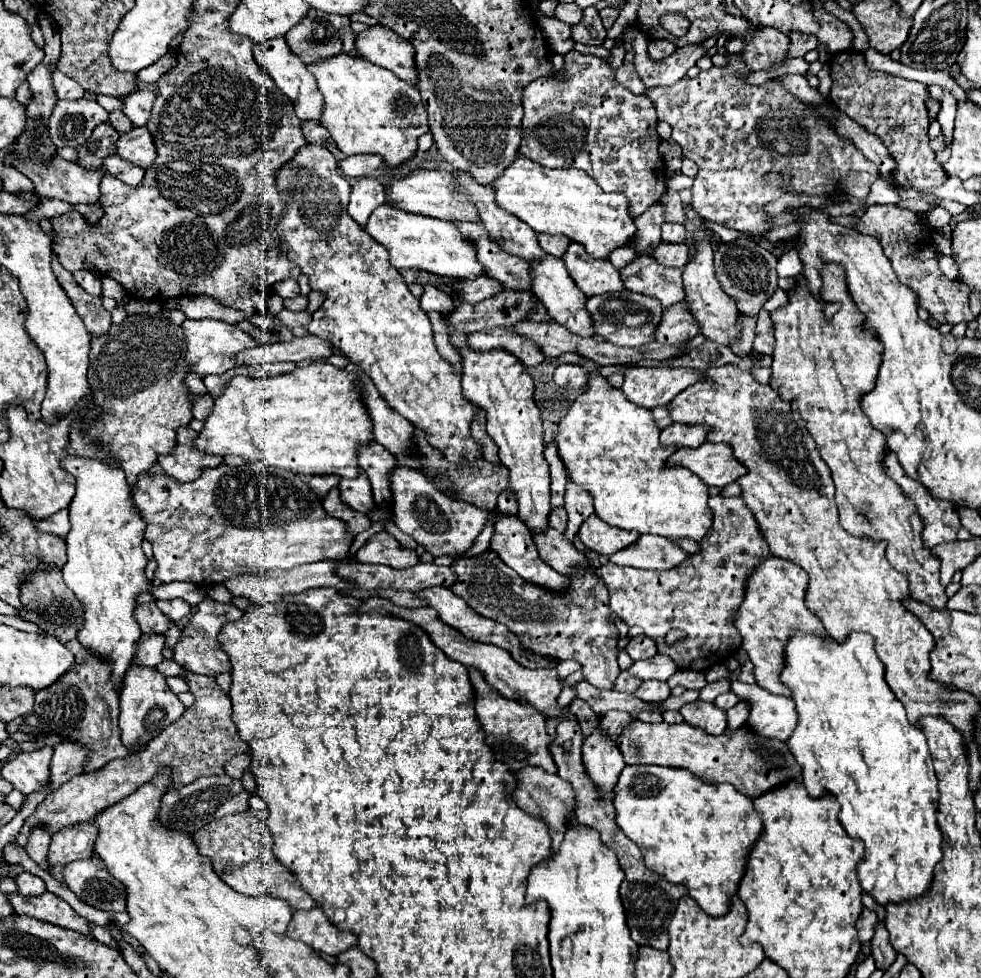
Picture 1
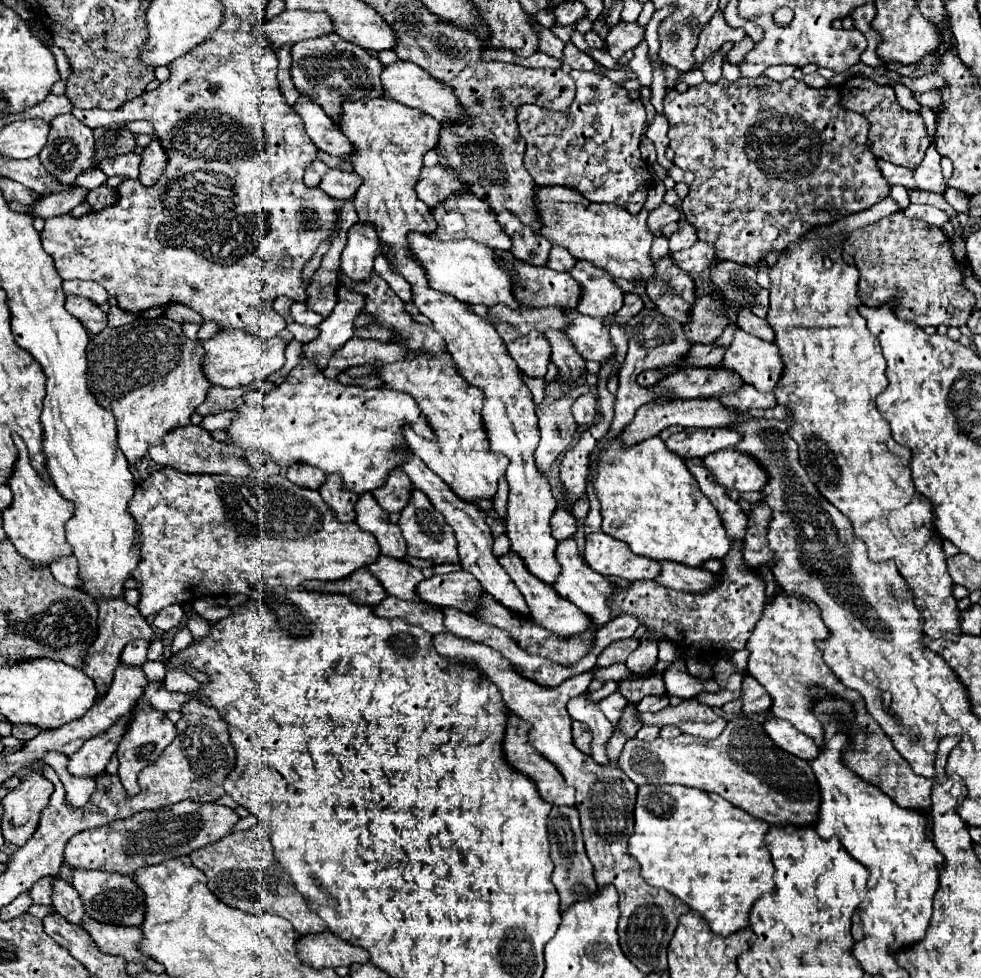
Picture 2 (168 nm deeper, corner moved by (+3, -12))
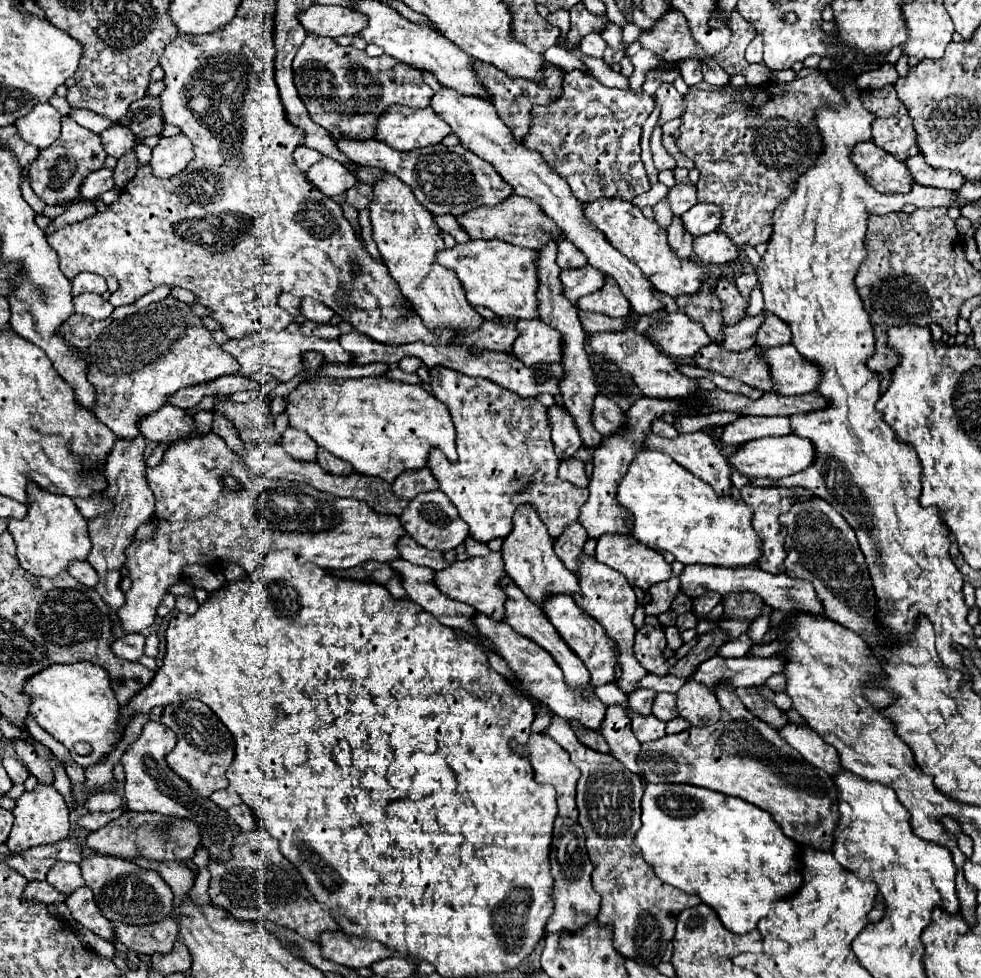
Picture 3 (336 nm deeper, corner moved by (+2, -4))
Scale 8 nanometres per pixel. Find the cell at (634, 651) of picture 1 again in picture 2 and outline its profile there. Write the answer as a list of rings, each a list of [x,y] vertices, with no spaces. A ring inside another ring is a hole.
[[[642,640],[640,646],[628,656],[626,666],[630,672],[638,674],[638,672],[648,672],[658,660],[658,648],[656,644],[652,644],[652,640]]]

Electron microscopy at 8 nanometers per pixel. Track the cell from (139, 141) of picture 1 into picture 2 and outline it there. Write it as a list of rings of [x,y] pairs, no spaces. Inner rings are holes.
[[[154,138],[140,154],[142,162],[140,162],[140,182],[144,186],[152,186],[162,170],[164,170],[164,164],[166,164],[166,156],[164,156],[164,150],[160,148],[160,142]]]

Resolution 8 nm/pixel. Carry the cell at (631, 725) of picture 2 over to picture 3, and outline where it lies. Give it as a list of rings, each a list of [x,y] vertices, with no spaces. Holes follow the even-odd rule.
[[[641,688],[641,690],[633,692],[633,696],[629,696],[629,706],[633,706],[635,712],[641,712],[643,716],[645,716],[645,714],[651,714],[651,706],[653,706],[655,694],[657,694],[655,690]]]

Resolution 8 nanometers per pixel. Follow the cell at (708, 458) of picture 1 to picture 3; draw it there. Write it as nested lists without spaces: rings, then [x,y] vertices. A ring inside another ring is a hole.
[[[779,436],[779,438],[761,438],[761,440],[751,440],[749,444],[743,444],[741,450],[737,454],[733,454],[729,458],[729,462],[733,464],[733,468],[749,478],[761,478],[761,476],[769,476],[769,478],[783,478],[783,476],[791,476],[797,474],[805,468],[809,468],[815,460],[815,446],[809,438],[801,438],[801,436]]]

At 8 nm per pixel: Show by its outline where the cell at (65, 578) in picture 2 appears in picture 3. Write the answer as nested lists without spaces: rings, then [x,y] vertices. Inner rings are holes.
[[[89,562],[71,564],[71,566],[69,566],[69,574],[71,574],[75,580],[83,582],[85,586],[89,586],[89,588],[95,588],[95,586],[99,584],[99,576],[97,576],[97,572],[93,570],[93,566],[91,566]]]

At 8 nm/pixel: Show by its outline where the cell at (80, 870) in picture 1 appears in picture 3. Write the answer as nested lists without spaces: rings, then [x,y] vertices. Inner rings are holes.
[[[97,854],[81,862],[81,872],[87,888],[91,888],[95,894],[101,914],[113,922],[153,924],[169,918],[173,910],[173,892],[155,870],[143,870],[133,862]]]

